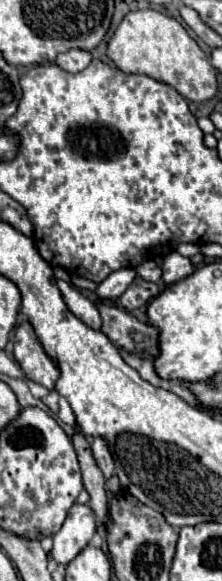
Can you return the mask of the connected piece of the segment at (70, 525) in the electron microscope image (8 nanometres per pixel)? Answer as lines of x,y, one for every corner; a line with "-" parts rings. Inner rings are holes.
75,503
69,509
63,527
53,537
51,557
59,565
69,565
89,545
93,533
95,533
95,513
91,511
89,505

